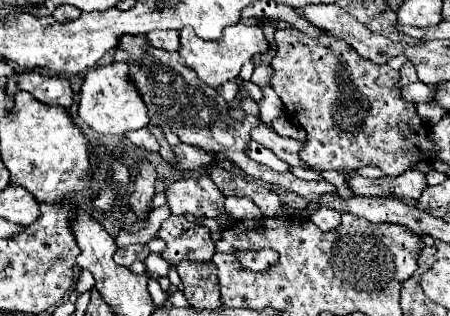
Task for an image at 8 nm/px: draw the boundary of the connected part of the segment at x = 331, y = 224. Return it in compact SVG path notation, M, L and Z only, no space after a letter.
M319 208L311 214L311 222L317 224L321 230L333 230L339 222L341 222L341 214L337 210L329 210L329 208Z

